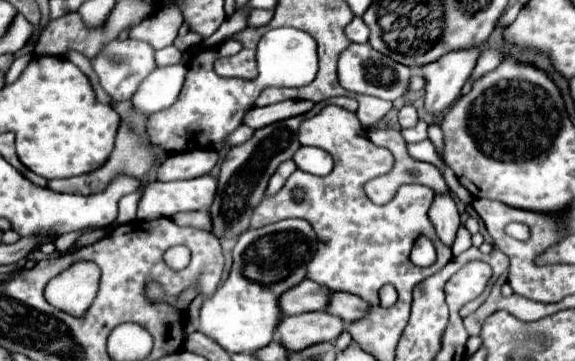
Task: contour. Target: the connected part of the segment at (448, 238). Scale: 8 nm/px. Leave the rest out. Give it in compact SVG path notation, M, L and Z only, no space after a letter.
M435 195L435 201L429 209L429 217L437 229L439 239L451 247L455 241L455 233L461 225L459 221L459 211L455 207L455 201L451 199L451 195Z

